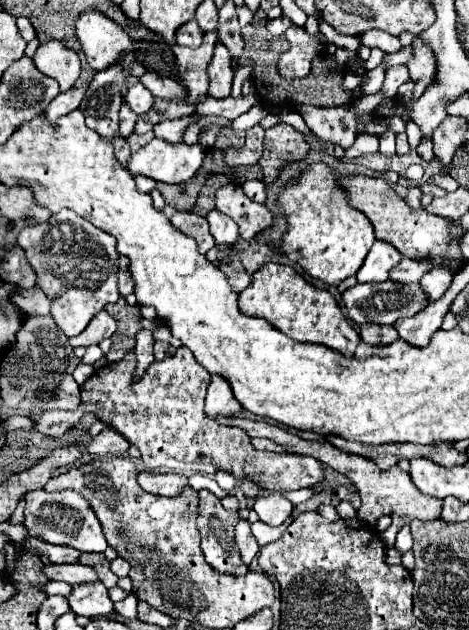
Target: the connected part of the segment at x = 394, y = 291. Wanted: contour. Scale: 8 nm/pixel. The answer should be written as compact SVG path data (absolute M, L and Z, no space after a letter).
M368 282L368 284L356 284L352 288L348 288L342 294L342 300L348 308L348 316L356 322L356 324L364 324L364 322L372 322L372 324L396 324L396 320L404 318L404 316L412 316L416 312L420 312L428 300L426 294L420 290L420 284L410 284L410 286L400 286L394 282Z

